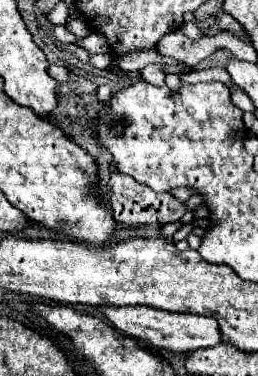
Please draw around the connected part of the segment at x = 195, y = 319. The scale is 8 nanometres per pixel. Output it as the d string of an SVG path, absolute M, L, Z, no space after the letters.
M102 307L102 313L108 317L108 321L122 331L128 337L134 339L142 339L154 347L164 347L176 353L184 353L184 351L192 351L192 349L200 349L200 347L214 347L222 341L222 333L220 333L220 325L214 317L206 317L206 315L192 315L192 313L170 313L170 311L162 311L162 309L154 309L154 307Z

